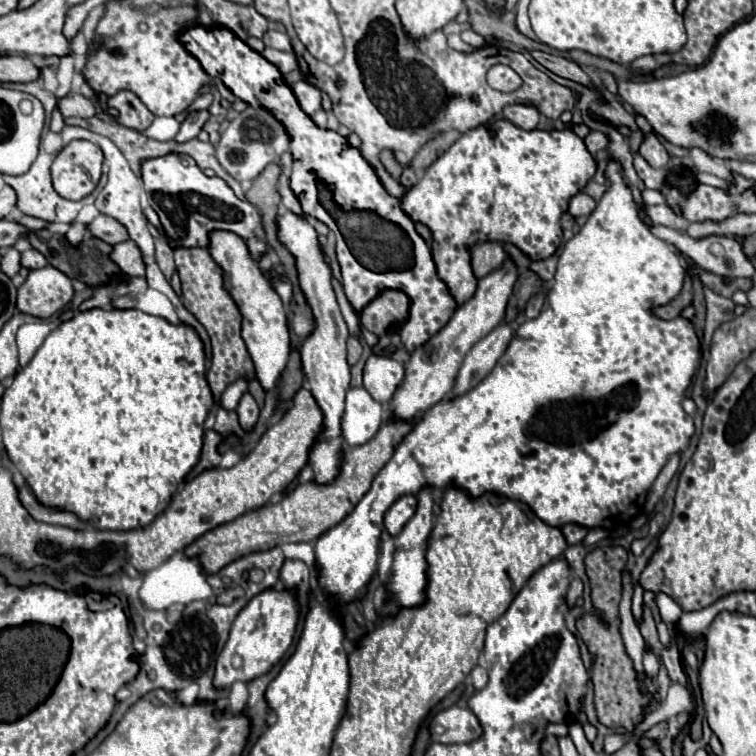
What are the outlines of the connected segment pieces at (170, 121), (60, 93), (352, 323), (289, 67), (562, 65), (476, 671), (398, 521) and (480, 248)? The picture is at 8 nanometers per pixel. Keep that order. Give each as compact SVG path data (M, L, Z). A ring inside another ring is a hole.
M155 117L151 127L141 133L155 141L171 141L177 135L179 127L181 127L181 123L175 117Z
M75 55L61 57L61 65L57 69L57 79L59 79L59 89L55 91L57 99L63 99L71 89L71 79L73 79L73 71L75 71L73 61L75 61Z
M332 277L332 285L336 294L338 305L347 324L350 335L354 337L361 336L359 317L347 300L342 285L334 277Z
M267 47L267 49L263 51L263 57L265 57L269 63L273 63L275 67L279 67L281 73L289 73L289 71L293 71L293 69L297 67L297 59L295 59L293 53L283 53L283 51L269 49L269 47Z
M533 51L531 55L533 55L533 59L535 59L537 63L541 63L547 71L551 71L551 73L555 73L555 75L559 75L559 77L571 79L571 81L575 81L575 83L579 83L579 85L585 85L585 87L595 87L593 81L591 81L591 77L589 77L575 61L567 61L567 59L563 59L563 57L549 55L549 53L545 53L545 51Z
M477 665L477 667L473 667L469 677L471 677L471 683L475 689L483 689L483 685L487 683L487 669L483 665Z
M403 495L401 499L397 499L389 511L385 513L385 529L389 531L389 535L399 535L401 529L407 525L407 521L415 515L417 509L417 497L413 495Z
M479 243L471 249L471 267L477 279L499 269L505 261L505 251L501 243Z

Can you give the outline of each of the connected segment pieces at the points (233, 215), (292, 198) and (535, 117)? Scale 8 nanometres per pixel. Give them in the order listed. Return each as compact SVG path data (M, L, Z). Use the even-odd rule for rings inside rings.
M171 155L171 157L145 161L143 185L145 185L145 193L153 199L149 201L149 205L159 215L167 245L171 249L209 247L211 231L231 231L247 243L247 249L253 261L259 263L261 257L269 253L259 209L251 205L249 201L239 199L221 177L207 177L195 165L195 161L191 161L191 157Z
M284 174L280 175L279 184L280 187L278 189L281 195L281 202L284 207L298 215L304 216L299 200L289 187L289 179Z
M507 105L503 107L503 117L521 129L535 129L539 123L539 111L531 105Z

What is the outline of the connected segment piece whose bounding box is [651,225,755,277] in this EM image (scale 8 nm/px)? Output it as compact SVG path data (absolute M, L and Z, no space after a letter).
M653 225L651 231L659 239L675 245L703 271L721 277L755 277L753 263L745 257L741 243L737 243L733 237L711 235L705 239L693 239L683 237L683 233L675 233L675 229L667 229L663 225Z

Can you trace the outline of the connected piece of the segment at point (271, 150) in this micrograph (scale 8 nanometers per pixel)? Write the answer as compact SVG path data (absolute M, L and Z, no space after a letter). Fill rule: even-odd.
M247 107L241 111L221 135L217 145L217 157L223 169L237 181L253 181L269 163L277 161L285 151L289 151L289 133L285 127L263 107Z

